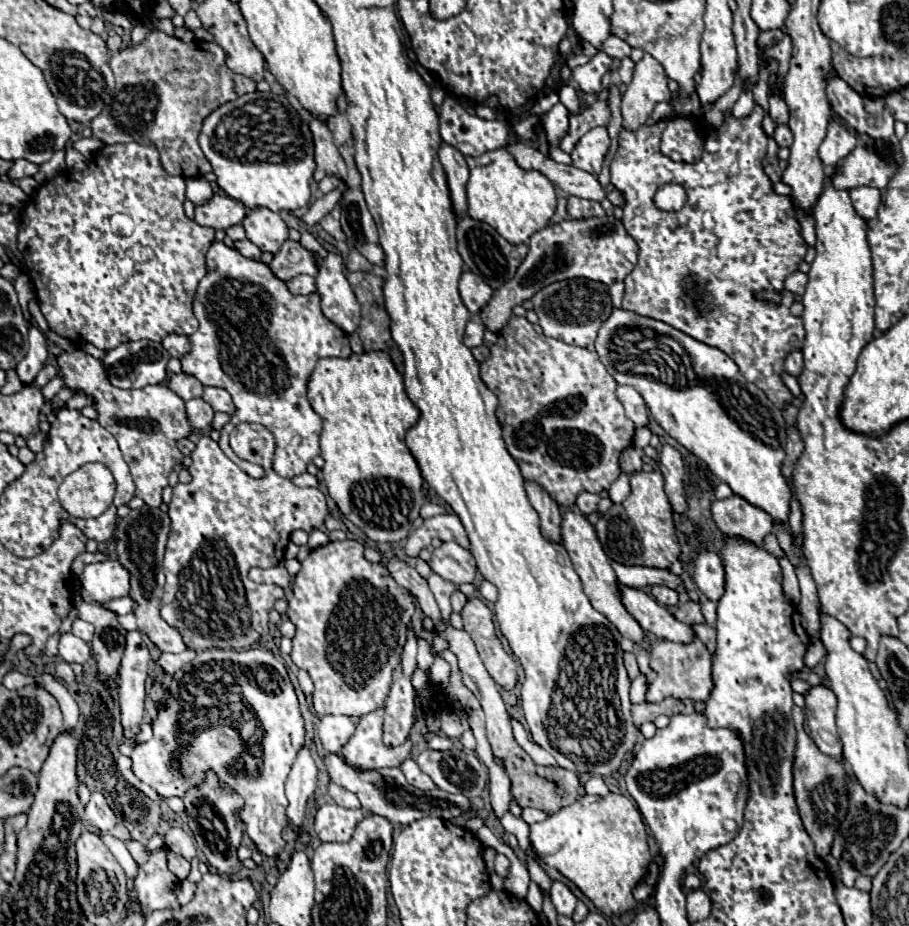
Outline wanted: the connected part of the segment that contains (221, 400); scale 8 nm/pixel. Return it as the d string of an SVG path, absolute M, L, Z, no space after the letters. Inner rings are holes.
M204 387L204 395L202 395L212 407L214 411L224 411L224 413L234 413L234 403L232 397L226 389L220 387Z

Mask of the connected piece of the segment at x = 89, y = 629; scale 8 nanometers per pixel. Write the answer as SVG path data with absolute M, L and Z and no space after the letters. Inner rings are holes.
M76 619L76 621L72 623L72 633L88 643L88 641L92 639L92 635L94 635L94 627L92 627L90 623L82 621L82 619Z

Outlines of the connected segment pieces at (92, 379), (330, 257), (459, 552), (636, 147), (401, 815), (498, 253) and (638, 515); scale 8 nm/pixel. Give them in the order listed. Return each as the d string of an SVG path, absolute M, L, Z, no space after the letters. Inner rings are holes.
M82 349L62 353L58 357L58 365L60 373L64 375L66 387L74 391L84 391L96 399L94 407L98 409L98 423L116 437L124 461L128 463L132 479L136 483L136 497L144 499L148 507L160 507L162 489L168 485L168 475L184 457L176 443L178 439L188 437L194 431L188 421L184 401L164 383L128 391L110 385L102 361L94 359Z
M328 253L316 275L316 287L322 299L322 313L350 335L360 323L360 305L346 281L344 269L340 253Z
M448 541L432 551L432 569L454 585L474 583L478 571L472 553L454 541Z
M754 107L750 117L726 117L724 125L714 131L698 125L698 133L704 137L704 155L698 163L676 163L660 153L664 121L652 127L642 125L638 131L622 131L618 151L610 163L610 177L612 185L626 199L622 223L638 245L638 263L624 279L626 293L622 309L664 321L706 345L718 347L740 367L748 381L758 385L768 395L768 399L782 409L786 401L792 401L792 393L782 383L780 371L784 367L786 355L794 349L800 349L804 341L802 319L790 313L794 295L784 289L784 279L798 271L808 245L802 239L800 223L796 219L796 209L790 197L776 195L772 181L762 169L768 143L768 137L760 127L762 119L764 111ZM666 183L680 183L686 189L686 205L676 213L660 211L654 207L652 197L656 189ZM762 289L778 291L782 295L780 307L758 301L754 293Z
M328 755L324 759L324 763L326 763L326 769L328 769L332 783L338 783L338 785L346 787L348 791L356 793L356 797L360 799L364 809L368 809L374 815L388 819L390 823L408 825L408 823L422 819L422 817L452 819L452 817L462 815L464 811L470 811L470 801L464 795L452 795L452 793L446 793L442 789L420 791L420 789L408 785L400 767L386 767L386 769L378 769L378 771L358 771L358 769L346 765L344 759L338 755Z
M468 215L458 221L456 237L458 237L458 253L464 259L466 269L470 269L472 273L480 275L482 281L488 283L492 289L500 289L504 283L508 283L516 275L516 269L520 267L522 259L528 253L526 245L510 245L488 223L476 221L476 219L468 217Z
M636 471L630 479L632 493L624 503L612 505L610 511L600 515L596 527L598 539L606 555L622 565L644 565L670 569L680 555L680 543L672 519L672 507L664 493L664 477L660 471Z

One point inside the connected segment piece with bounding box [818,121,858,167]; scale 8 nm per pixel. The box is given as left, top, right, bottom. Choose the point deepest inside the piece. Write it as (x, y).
(839, 141)

